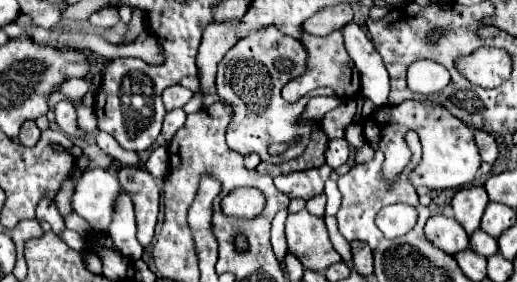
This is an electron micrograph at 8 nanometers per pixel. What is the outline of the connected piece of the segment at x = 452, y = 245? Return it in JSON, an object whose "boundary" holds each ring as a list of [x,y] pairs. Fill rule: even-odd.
{"boundary":[[[430,216],[426,222],[426,238],[440,250],[448,254],[456,254],[468,248],[468,234],[466,230],[454,220],[446,216]]]}

